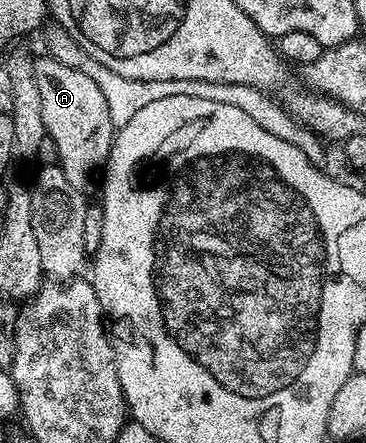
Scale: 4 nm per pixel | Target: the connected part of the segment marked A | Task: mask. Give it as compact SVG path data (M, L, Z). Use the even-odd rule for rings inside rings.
M51 57L31 60L34 81L38 85L38 97L42 103L42 121L44 122L44 134L54 141L56 146L56 163L66 173L66 181L70 185L81 189L92 179L92 174L99 172L107 164L108 155L112 151L114 128L110 121L110 109L106 109L106 97L102 97L102 89L86 77L78 69L70 69L70 65L62 65L62 61Z

